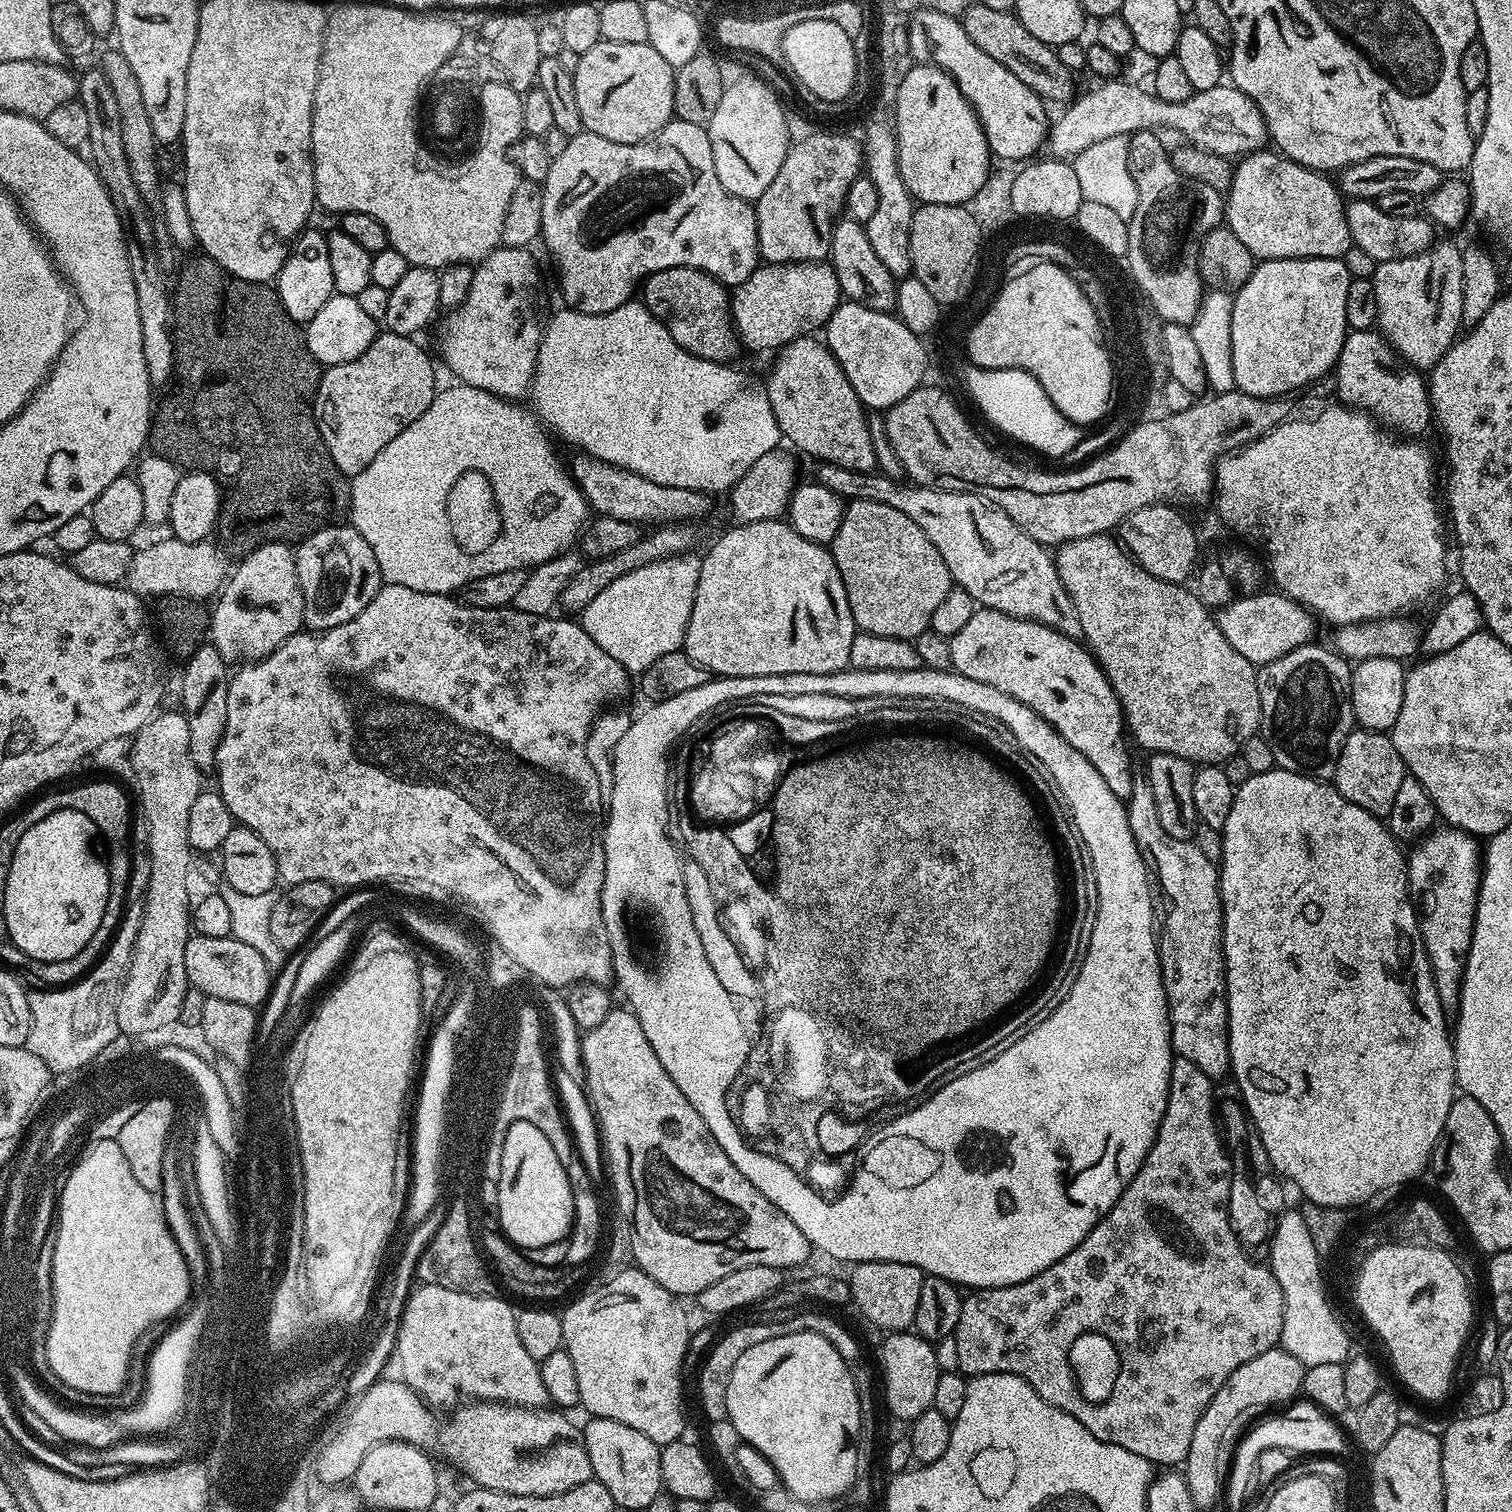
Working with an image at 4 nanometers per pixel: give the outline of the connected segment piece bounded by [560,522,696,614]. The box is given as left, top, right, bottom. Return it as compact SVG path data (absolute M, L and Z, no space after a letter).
M688 522L665 524L649 531L652 532L649 536L648 533L641 535L640 540L634 546L630 546L626 550L618 550L618 554L601 556L585 563L578 570L578 574L574 574L574 578L560 595L560 604L568 611L565 613L584 612L586 606L590 606L590 602L594 602L594 598L598 598L598 594L602 594L602 590L606 590L606 586L610 586L610 582L614 582L614 578L622 578L622 574L630 574L630 570L638 570L638 566L646 566L656 560L664 560L667 556L683 556L691 553L693 551L692 543L696 540L696 532L692 528L695 527Z

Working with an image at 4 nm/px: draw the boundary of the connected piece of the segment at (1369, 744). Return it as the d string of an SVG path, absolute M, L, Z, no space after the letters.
M1357 727L1346 738L1342 754L1338 754L1334 787L1350 802L1362 806L1362 810L1370 810L1375 816L1384 818L1392 811L1394 798L1398 795L1398 788L1402 786L1405 775L1404 763L1391 735Z

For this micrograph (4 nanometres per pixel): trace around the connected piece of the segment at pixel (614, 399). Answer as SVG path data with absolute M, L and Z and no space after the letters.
M629 302L618 306L618 310L610 310L606 314L586 314L577 312L576 309L567 306L561 307L561 312L551 313L550 319L544 326L544 337L538 350L538 362L536 363L536 376L532 379L530 400L536 403L536 412L548 424L556 427L560 436L565 436L572 444L577 444L577 449L583 450L587 455L595 456L598 460L604 460L619 468L630 470L634 474L642 474L650 482L658 482L662 486L678 486L695 492L727 493L741 478L762 458L762 454L777 451L782 437L778 418L774 418L774 410L770 410L770 398L763 387L760 388L752 380L747 380L738 369L728 364L716 364L713 360L707 360L701 356L695 356L680 348L678 342L670 334L654 314L642 302Z

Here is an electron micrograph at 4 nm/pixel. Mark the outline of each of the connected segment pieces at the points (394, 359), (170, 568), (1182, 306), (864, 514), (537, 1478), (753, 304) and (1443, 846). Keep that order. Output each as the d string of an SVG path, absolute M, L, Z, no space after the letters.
M381 331L358 358L323 369L316 391L316 425L334 466L346 477L357 476L418 414L434 402L436 368L428 352L410 336Z
M175 538L160 540L157 544L148 544L137 551L130 562L126 577L127 587L141 598L159 598L161 596L188 596L191 600L207 601L207 596L215 597L223 589L229 575L230 564L225 549L219 543L208 540L182 542Z
M1155 131L1134 132L1127 137L1128 168L1138 190L1137 209L1128 221L1131 261L1126 266L1133 281L1148 278L1148 296L1161 321L1191 325L1206 295L1200 276L1200 242L1210 230L1221 227L1225 197L1212 184L1183 176L1164 153Z
M849 499L842 526L838 526L838 534L832 540L830 551L838 566L842 586L846 586L846 602L850 602L850 614L857 629L870 634L882 634L882 638L916 640L930 628L931 615L954 587L946 562L930 538L923 533L921 526L901 510L883 505L882 502Z
M381 1378L357 1397L354 1408L337 1421L337 1433L328 1444L326 1452L317 1467L328 1462L328 1467L352 1468L355 1475L362 1458L369 1448L382 1441L404 1441L424 1451L442 1457L464 1472L477 1487L495 1492L514 1494L518 1497L555 1496L574 1486L593 1479L589 1455L584 1446L583 1431L565 1413L552 1408L526 1408L523 1405L501 1404L499 1402L468 1402L452 1418L440 1420L412 1388L403 1381Z
M761 263L746 282L731 289L730 315L732 326L745 349L771 353L794 338L815 333L815 328L823 329L840 303L842 293L830 263Z
M1436 826L1406 856L1408 883L1418 897L1424 949L1432 962L1438 998L1446 1010L1455 1009L1460 1003L1460 979L1464 977L1464 959L1468 957L1472 941L1482 871L1482 848L1476 844L1479 844L1477 837L1469 832L1451 826Z

